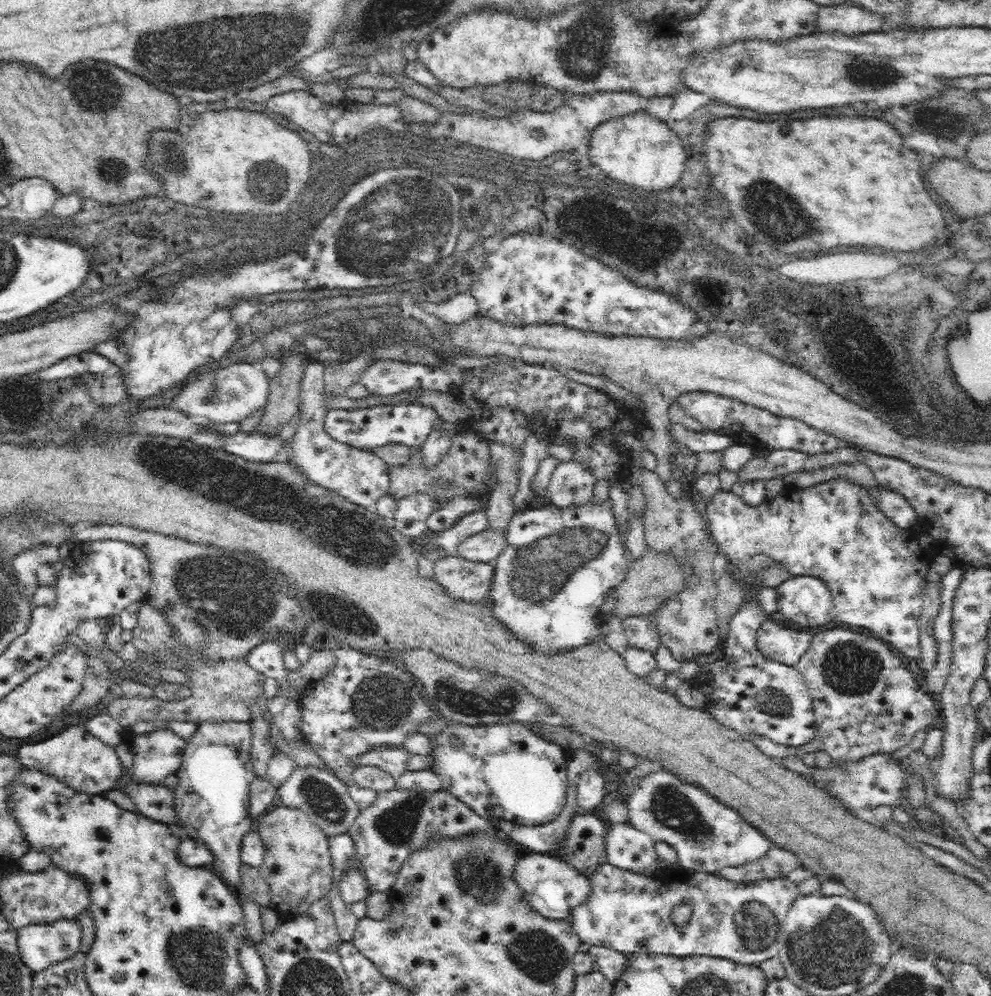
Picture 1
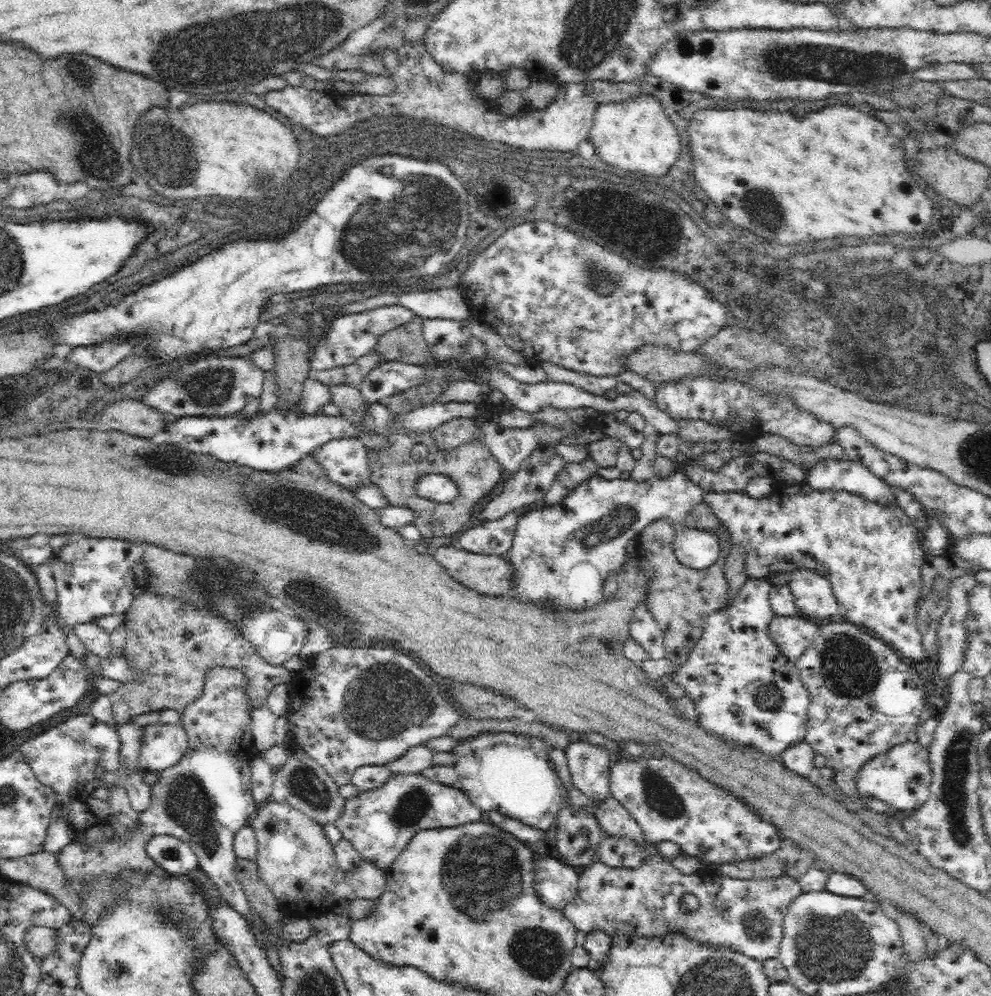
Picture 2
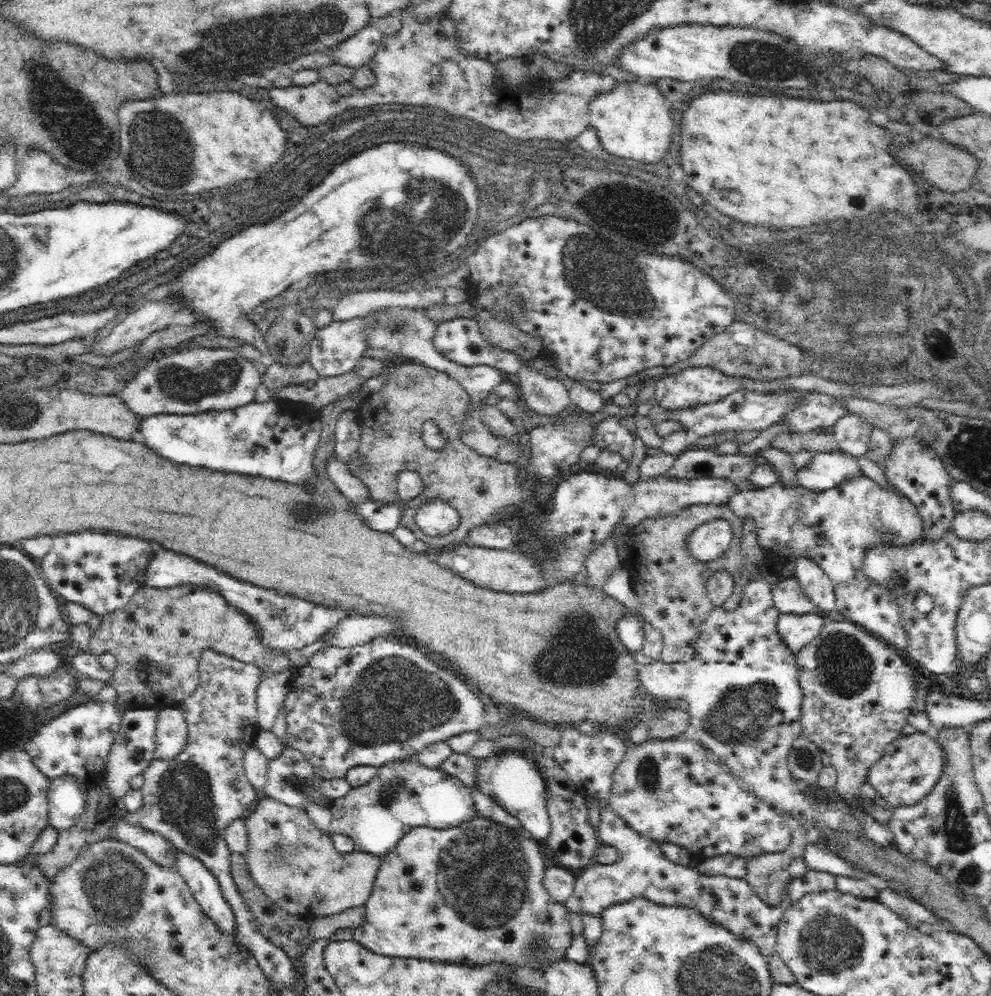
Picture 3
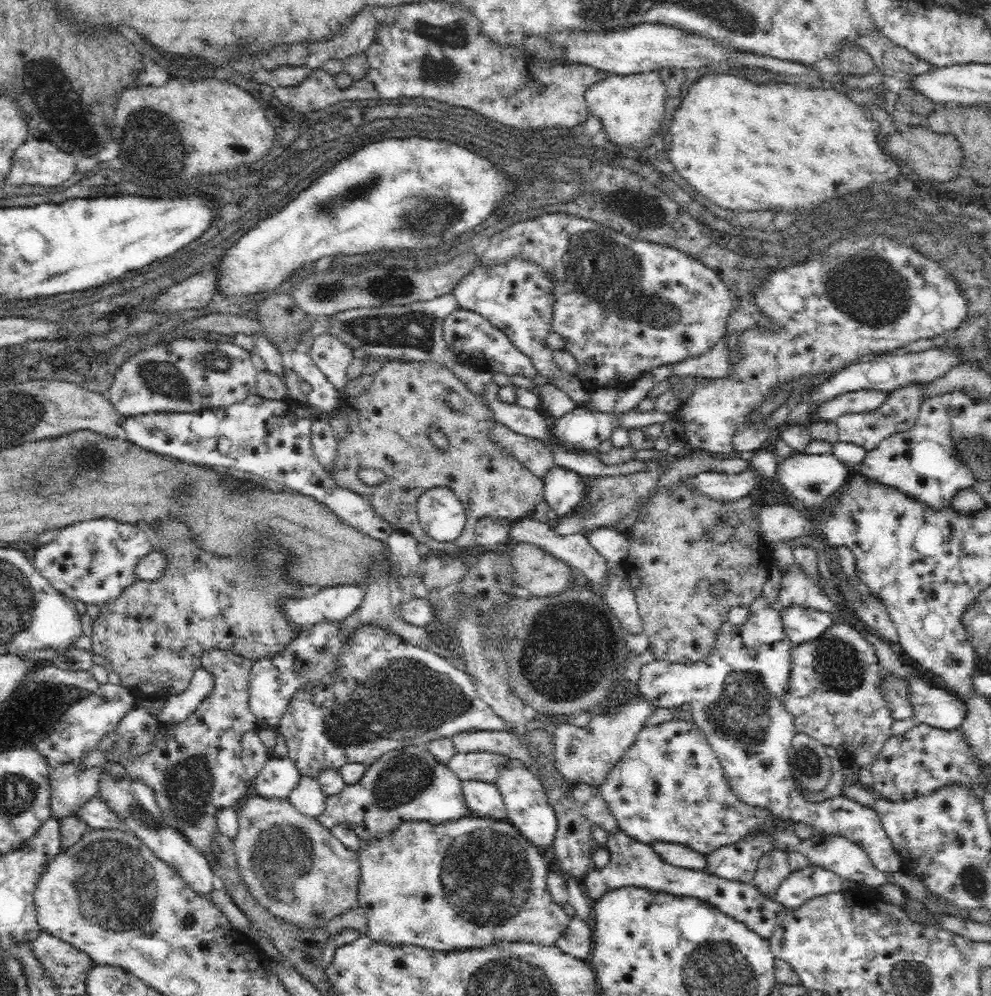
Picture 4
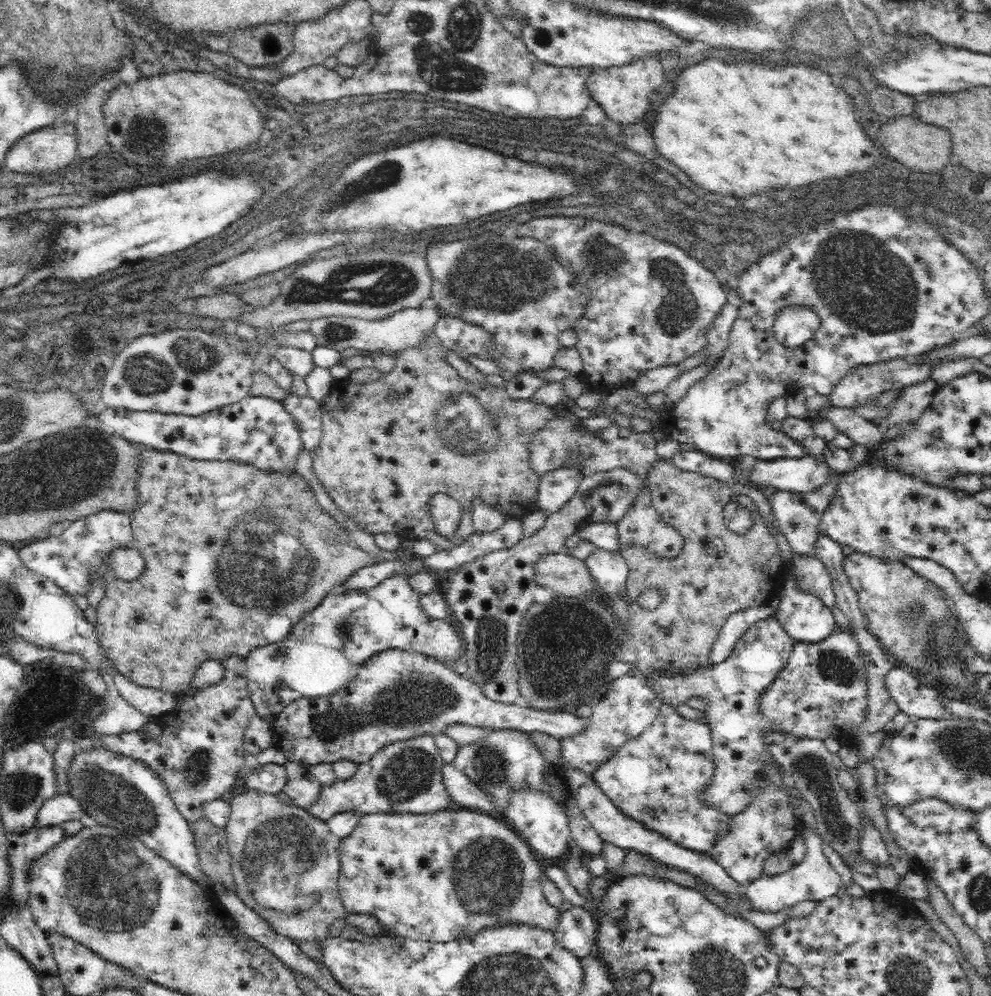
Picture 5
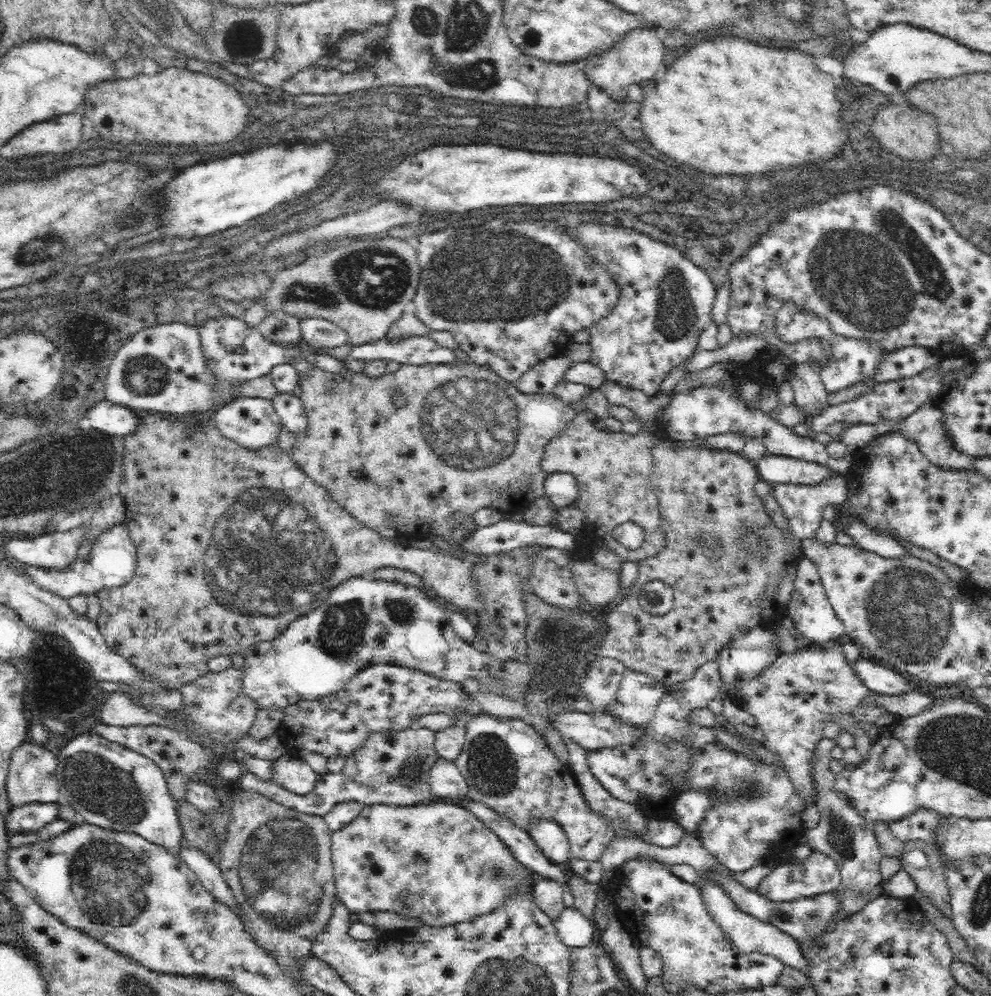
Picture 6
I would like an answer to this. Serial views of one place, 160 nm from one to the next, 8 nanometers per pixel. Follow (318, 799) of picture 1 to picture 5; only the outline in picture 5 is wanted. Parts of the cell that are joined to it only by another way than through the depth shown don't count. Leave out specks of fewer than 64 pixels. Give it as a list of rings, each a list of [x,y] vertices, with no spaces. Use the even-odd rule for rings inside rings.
[[[267,763],[247,773],[245,784],[249,789],[262,793],[280,794],[287,783],[287,772],[284,765]]]

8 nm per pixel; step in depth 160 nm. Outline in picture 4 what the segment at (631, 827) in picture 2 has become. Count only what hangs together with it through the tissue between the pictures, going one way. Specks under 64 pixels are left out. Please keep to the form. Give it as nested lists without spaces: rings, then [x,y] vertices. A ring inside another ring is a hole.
[[[618,826],[607,831],[606,848],[610,851],[610,860],[603,868],[591,867],[581,881],[581,892],[584,900],[594,904],[608,893],[624,887],[638,887],[652,893],[666,893],[668,895],[687,898],[697,898],[728,917],[746,925],[748,930],[755,932],[760,938],[768,941],[776,925],[788,912],[788,908],[781,902],[776,902],[754,887],[752,882],[738,882],[716,877],[705,871],[676,867],[668,864],[650,843],[644,843],[628,836]]]

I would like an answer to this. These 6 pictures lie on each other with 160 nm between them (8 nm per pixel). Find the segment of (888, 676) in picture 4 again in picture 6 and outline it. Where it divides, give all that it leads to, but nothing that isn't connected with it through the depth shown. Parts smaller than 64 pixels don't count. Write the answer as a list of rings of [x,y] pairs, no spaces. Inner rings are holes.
[[[806,643],[800,646],[796,652],[788,654],[780,652],[778,658],[770,668],[755,680],[750,680],[738,690],[740,709],[748,712],[761,726],[763,741],[761,744],[776,752],[780,756],[782,766],[786,769],[792,788],[796,789],[796,796],[802,797],[806,804],[814,802],[812,766],[814,766],[814,752],[818,742],[822,740],[824,724],[828,720],[838,720],[842,712],[854,712],[858,704],[867,699],[871,690],[862,682],[858,671],[844,658],[842,646],[834,644],[830,648],[807,648]]]

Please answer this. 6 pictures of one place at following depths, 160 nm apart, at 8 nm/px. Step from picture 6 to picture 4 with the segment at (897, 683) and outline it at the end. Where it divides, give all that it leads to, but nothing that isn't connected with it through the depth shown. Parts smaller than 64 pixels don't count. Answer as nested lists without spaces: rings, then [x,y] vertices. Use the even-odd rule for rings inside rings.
[[[916,677],[908,681],[911,683],[917,723],[944,731],[954,731],[962,727],[964,720],[968,718],[968,706],[960,702],[960,696],[952,690],[932,687]]]

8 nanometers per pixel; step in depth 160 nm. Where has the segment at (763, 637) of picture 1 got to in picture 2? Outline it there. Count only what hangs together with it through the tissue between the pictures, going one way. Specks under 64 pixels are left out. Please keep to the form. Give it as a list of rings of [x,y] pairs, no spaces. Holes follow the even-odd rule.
[[[795,615],[774,616],[766,633],[781,655],[795,664],[815,642],[818,631],[816,624]]]

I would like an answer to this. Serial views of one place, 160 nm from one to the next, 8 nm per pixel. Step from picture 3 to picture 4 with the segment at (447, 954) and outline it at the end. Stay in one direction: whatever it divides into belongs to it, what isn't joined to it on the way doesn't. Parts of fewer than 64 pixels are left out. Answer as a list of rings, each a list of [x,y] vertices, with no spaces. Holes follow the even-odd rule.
[[[466,817],[459,821],[447,822],[446,825],[434,826],[424,821],[412,821],[401,824],[395,833],[382,841],[372,842],[360,848],[359,855],[363,863],[363,877],[360,881],[359,905],[367,914],[368,930],[364,936],[380,945],[390,945],[396,948],[422,947],[435,953],[470,953],[473,950],[492,948],[494,945],[536,945],[553,947],[567,932],[571,916],[566,915],[562,905],[553,901],[547,892],[549,868],[542,855],[540,847],[532,844],[510,820],[497,821],[489,817]]]

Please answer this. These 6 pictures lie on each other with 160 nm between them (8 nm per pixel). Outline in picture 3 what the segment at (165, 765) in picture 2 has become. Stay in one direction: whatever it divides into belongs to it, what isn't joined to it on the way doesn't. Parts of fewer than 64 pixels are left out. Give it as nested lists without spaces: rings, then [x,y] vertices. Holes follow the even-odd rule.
[[[176,708],[176,710],[163,709],[157,716],[157,722],[152,758],[156,761],[171,761],[173,758],[183,754],[188,748],[189,730],[187,729],[186,721],[180,716],[178,708]]]

